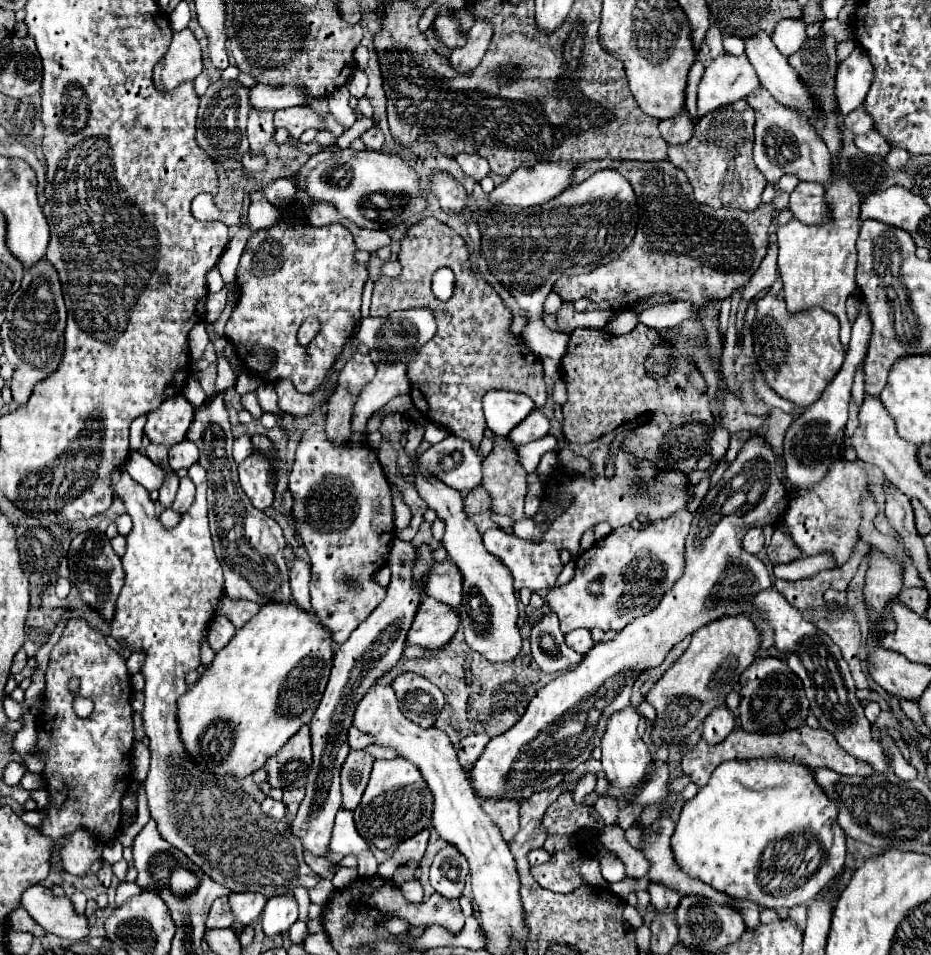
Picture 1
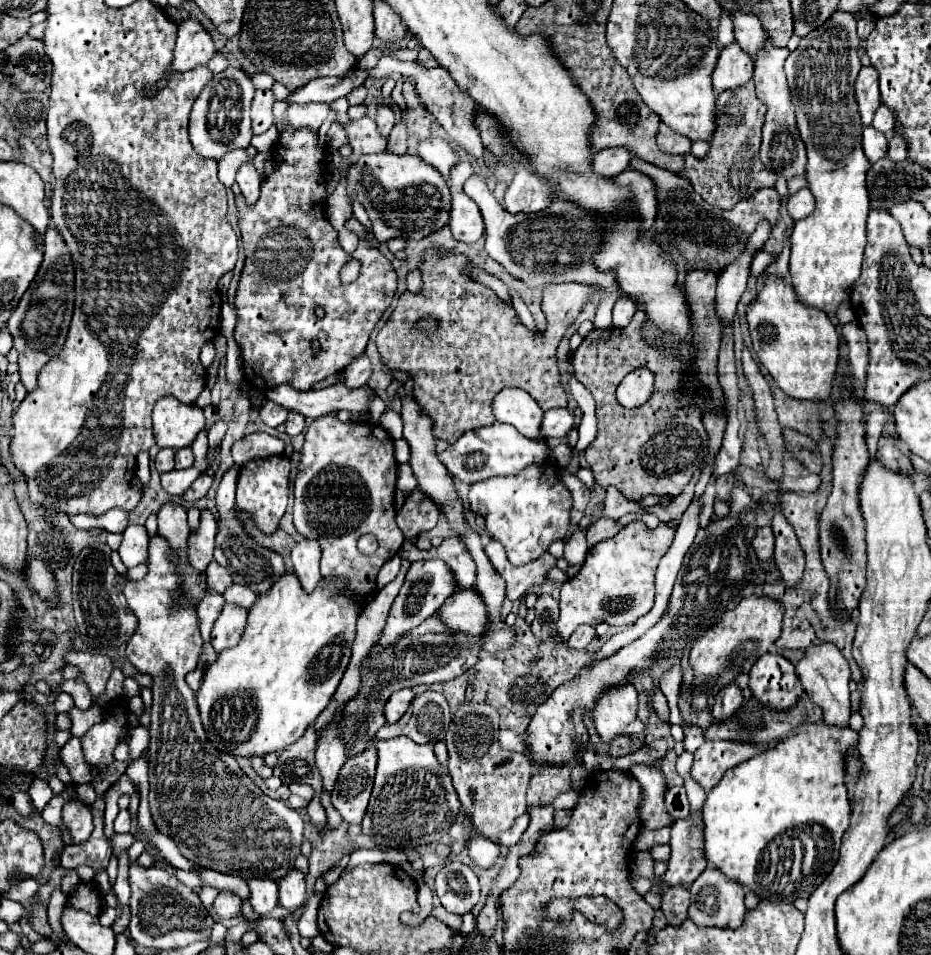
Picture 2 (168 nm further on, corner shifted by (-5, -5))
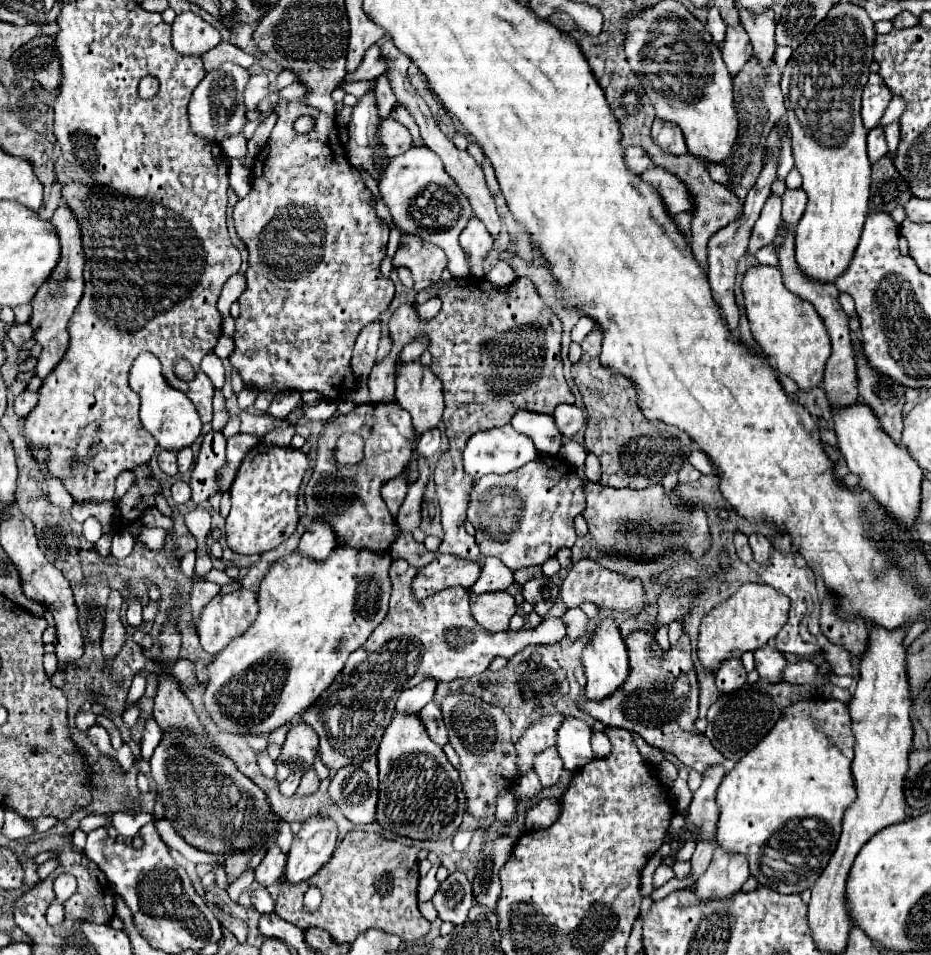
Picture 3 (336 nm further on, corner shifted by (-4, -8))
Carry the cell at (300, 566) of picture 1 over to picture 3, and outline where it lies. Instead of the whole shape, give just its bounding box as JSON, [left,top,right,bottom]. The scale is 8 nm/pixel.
[297,521,335,559]

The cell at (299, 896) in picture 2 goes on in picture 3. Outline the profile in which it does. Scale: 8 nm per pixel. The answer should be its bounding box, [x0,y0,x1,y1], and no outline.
[285,815,337,883]

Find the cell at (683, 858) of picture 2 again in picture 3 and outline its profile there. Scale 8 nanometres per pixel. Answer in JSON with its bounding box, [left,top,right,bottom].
[687,767,725,837]

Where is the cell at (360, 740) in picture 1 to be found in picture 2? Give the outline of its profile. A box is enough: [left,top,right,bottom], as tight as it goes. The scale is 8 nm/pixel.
[374,692,450,744]

